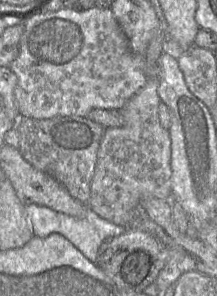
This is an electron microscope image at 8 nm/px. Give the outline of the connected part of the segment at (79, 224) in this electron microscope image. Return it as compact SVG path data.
M37 204L25 205L25 211L32 226L33 236L45 238L51 234L60 234L69 240L89 261L96 263L100 245L104 239L119 236L127 229L111 223L88 209L83 217L73 217Z

